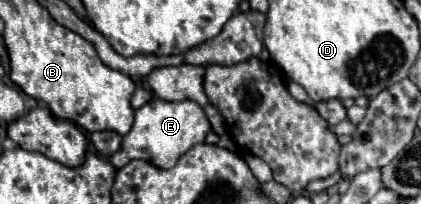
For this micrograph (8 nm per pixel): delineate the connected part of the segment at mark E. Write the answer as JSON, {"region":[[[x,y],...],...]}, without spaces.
{"region":[[[152,98],[148,104],[136,110],[134,126],[132,130],[124,136],[122,148],[110,156],[110,162],[116,168],[126,166],[130,160],[146,160],[154,164],[156,168],[168,170],[172,168],[178,158],[188,152],[194,144],[204,142],[206,134],[210,130],[210,122],[204,114],[204,110],[192,102],[192,100],[182,100],[182,102],[164,102],[158,98]]]}

